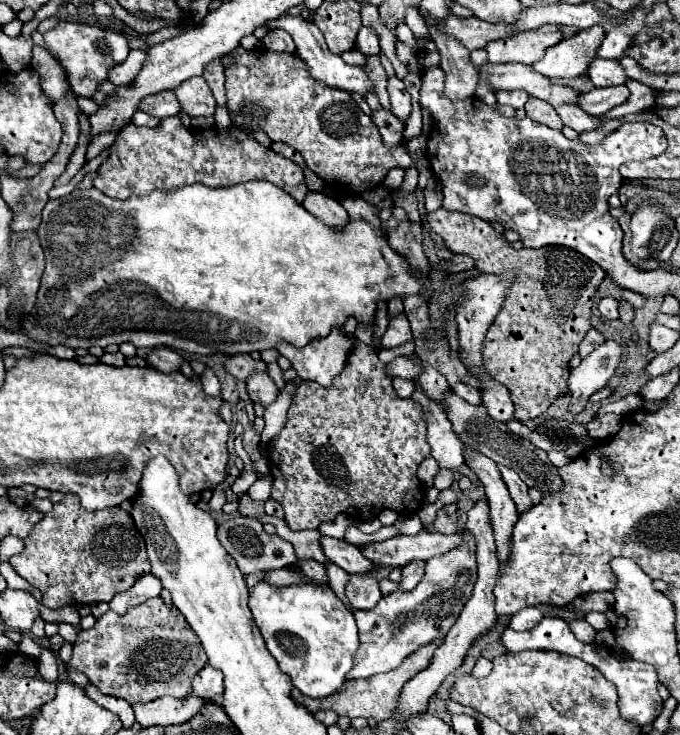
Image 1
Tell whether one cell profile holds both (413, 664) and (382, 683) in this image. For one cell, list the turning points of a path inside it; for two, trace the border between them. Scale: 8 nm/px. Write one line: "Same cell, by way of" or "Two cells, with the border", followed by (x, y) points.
Same cell, by way of (397, 676)

